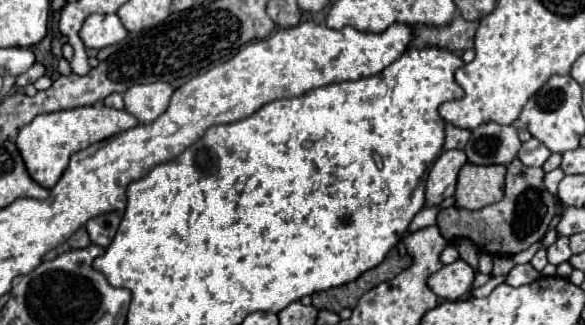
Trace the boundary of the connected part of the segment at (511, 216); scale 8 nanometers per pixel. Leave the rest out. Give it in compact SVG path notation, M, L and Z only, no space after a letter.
M514 158L506 166L506 170L508 170L506 194L500 202L490 204L482 210L466 210L466 208L450 206L438 214L438 228L442 230L442 236L448 242L456 236L468 236L478 246L480 252L512 256L538 242L546 234L552 218L566 210L566 206L548 192L544 184L546 172L542 168L524 166L518 158Z

